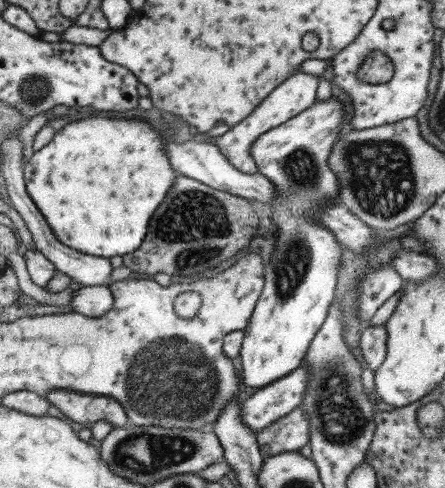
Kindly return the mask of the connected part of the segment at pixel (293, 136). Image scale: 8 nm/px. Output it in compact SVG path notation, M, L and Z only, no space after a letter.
M329 97L322 101L315 101L300 115L260 136L252 148L253 160L256 161L259 173L271 179L279 193L275 208L272 210L272 220L278 229L277 241L267 264L264 293L248 327L244 330L246 335L240 356L243 384L255 388L256 391L284 379L285 376L302 366L316 332L324 324L327 306L333 298L333 290L337 284L335 280L341 268L339 266L341 248L335 236L327 228L313 222L312 214L317 211L317 205L329 199L336 200L337 191L340 188L336 174L329 168L328 156L335 146L339 132L343 130L343 124L345 124L343 116L345 116L343 103L337 102L335 98Z

